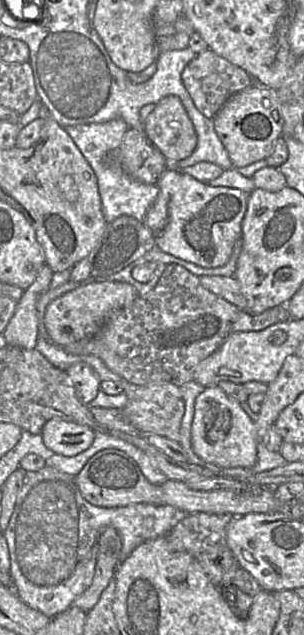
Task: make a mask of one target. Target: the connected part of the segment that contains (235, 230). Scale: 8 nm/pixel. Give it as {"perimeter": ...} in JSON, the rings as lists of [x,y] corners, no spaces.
{"perimeter":[[[166,168],[157,186],[158,195],[143,218],[155,245],[164,253],[204,268],[223,266],[232,254],[235,241],[241,237],[249,193],[209,186],[177,168]]]}

